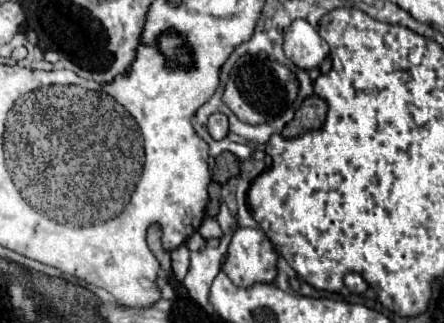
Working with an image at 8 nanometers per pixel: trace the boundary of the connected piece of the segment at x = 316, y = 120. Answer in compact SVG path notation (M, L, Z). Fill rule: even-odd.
M311 95L295 111L293 121L283 129L283 137L297 137L305 131L319 129L325 123L325 117L327 117L327 101L317 95Z

